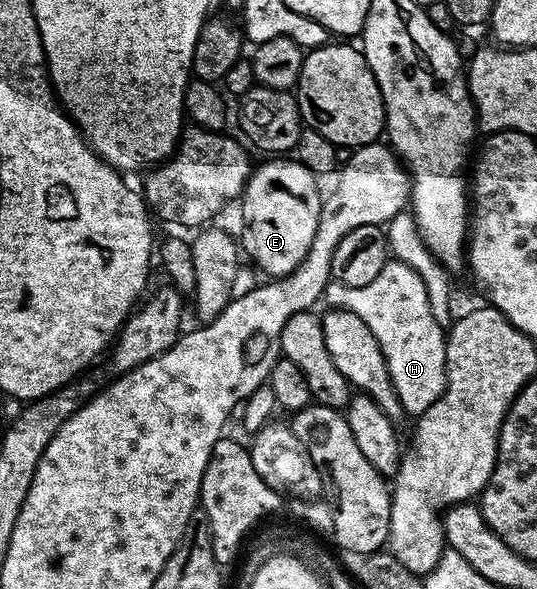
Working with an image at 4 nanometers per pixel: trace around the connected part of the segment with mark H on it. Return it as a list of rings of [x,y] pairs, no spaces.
[[[391,258],[380,269],[376,281],[368,285],[346,287],[331,282],[326,289],[325,302],[331,308],[351,311],[372,329],[372,337],[380,341],[392,385],[400,397],[403,412],[417,417],[429,409],[446,391],[447,332],[432,317],[424,281],[407,263]]]

